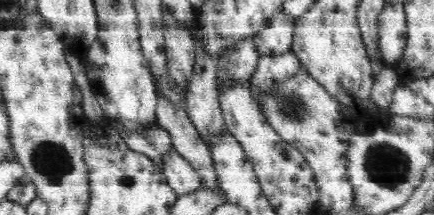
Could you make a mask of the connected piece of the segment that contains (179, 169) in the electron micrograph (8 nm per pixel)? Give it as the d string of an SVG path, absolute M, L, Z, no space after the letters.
M171 147L170 155L165 158L165 168L162 172L178 197L194 195L202 185L200 175L174 147Z

